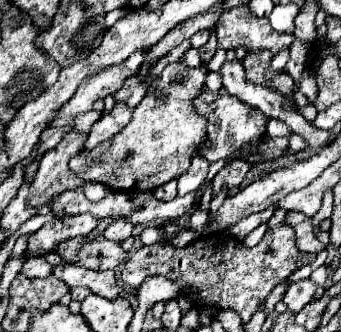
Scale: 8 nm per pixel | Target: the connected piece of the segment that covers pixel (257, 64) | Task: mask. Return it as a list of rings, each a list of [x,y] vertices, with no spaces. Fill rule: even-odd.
[[[250,50],[242,60],[244,70],[246,70],[246,78],[254,84],[262,84],[266,88],[272,88],[270,80],[264,74],[264,70],[270,66],[272,58],[274,58],[274,54],[268,50]]]

